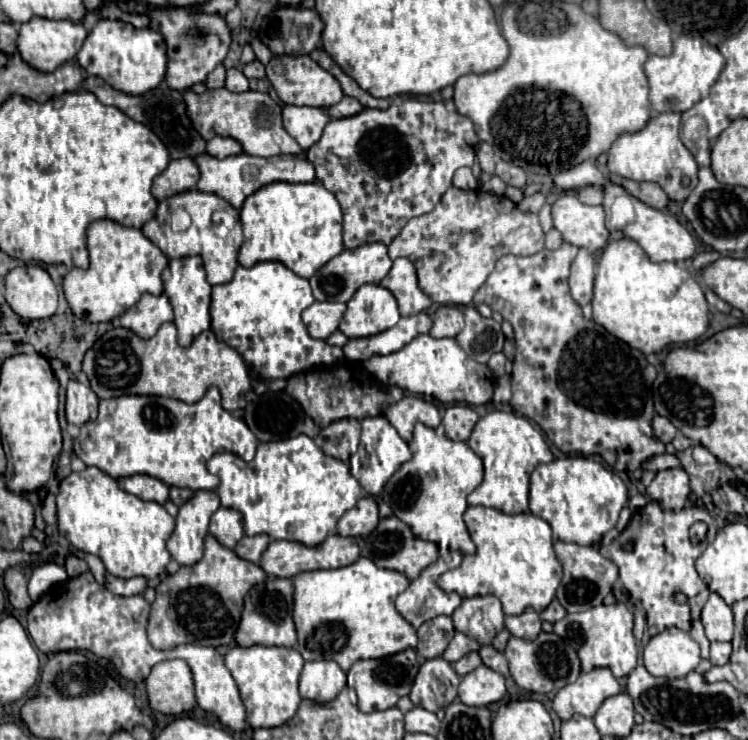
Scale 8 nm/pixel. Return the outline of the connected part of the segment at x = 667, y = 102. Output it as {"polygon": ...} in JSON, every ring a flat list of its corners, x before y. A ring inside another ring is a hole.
{"polygon":[[679,36,673,42,673,52,669,56,649,56,645,62,645,74,649,78,649,102,657,112,685,112,697,100,707,96,711,84,719,78,723,70,723,56,717,48,709,46,705,40]]}

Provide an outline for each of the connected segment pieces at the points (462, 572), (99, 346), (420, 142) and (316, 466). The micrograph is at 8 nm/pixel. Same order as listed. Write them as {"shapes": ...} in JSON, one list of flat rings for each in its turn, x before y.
{"shapes":[[[469,506,465,512,465,524,477,552,465,556,459,568,447,570,439,576,439,588,445,592,457,592,463,598,493,594,501,600,505,614,519,614,527,606,537,612,547,608,563,578,561,564,553,552,551,526,531,512,509,516,483,506]],[[165,322,149,340,139,338,127,328,107,330,93,348,87,350,83,372,99,398,141,394,177,398,187,404,195,404,203,398,207,388,217,386,223,396,223,408,229,412,239,410,245,404,245,394,251,388,245,362,235,348,219,342,211,330,201,332,189,348,181,348,175,340,173,322]],[[395,96,387,110,363,108,363,112,329,120,319,142,315,142,307,160,317,170,317,180,335,194,343,210,343,244,357,248,367,242,389,244,409,218,431,212,447,188,453,186,453,174,461,166,473,166,479,138,471,120,459,112,447,112,443,102,419,102,411,96]],[[305,434,259,444,251,462,231,452,215,454,207,462,207,470,221,480,217,488,221,506,235,508,243,514,243,530,247,536,267,534,273,540,295,540,309,548,335,534,337,520,361,498,361,486,351,476,349,466,325,456]]]}

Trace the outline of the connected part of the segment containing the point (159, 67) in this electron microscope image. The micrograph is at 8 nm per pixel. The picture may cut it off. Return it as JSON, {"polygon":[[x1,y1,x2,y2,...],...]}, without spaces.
{"polygon":[[99,20,77,52,77,62,87,74,103,78,115,90,131,96,141,96,165,80,167,46,163,36,151,28,139,30,121,20]]}

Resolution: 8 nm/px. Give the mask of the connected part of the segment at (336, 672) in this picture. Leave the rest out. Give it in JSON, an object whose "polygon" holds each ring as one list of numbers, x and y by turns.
{"polygon":[[333,660,305,662,299,678,299,692,303,698,325,704,331,702,345,688,345,684,347,676]]}

